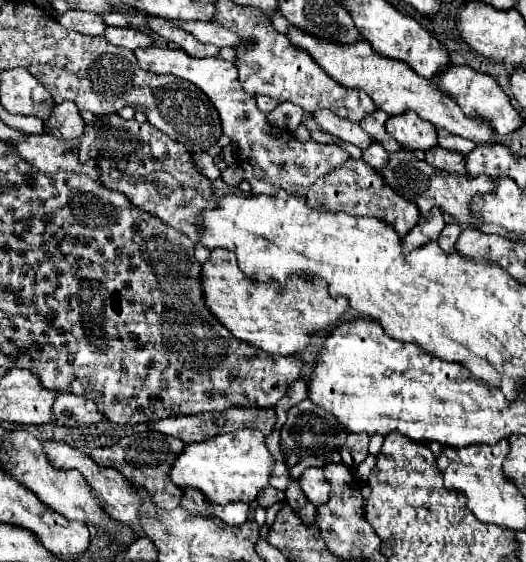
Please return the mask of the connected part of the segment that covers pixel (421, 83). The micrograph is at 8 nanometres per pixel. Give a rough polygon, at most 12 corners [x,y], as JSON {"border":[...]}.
{"border":[[291,26],[333,80],[361,88],[389,116],[419,118],[477,144],[487,120],[463,114],[437,84],[369,42],[317,40]]}

